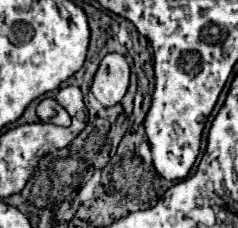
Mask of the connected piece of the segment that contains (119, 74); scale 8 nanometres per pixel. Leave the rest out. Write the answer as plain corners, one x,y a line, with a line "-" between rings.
106,54
92,82
92,94
102,106
118,104
130,82
130,66
122,54

